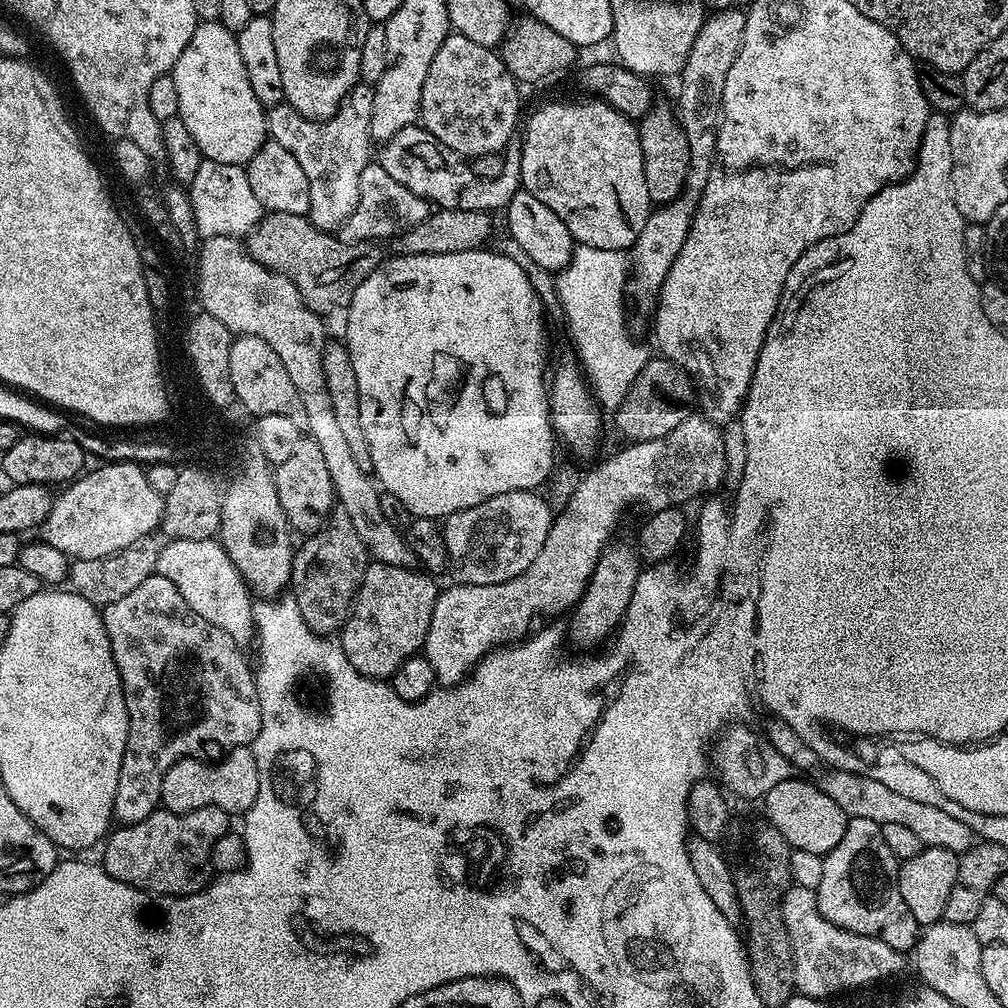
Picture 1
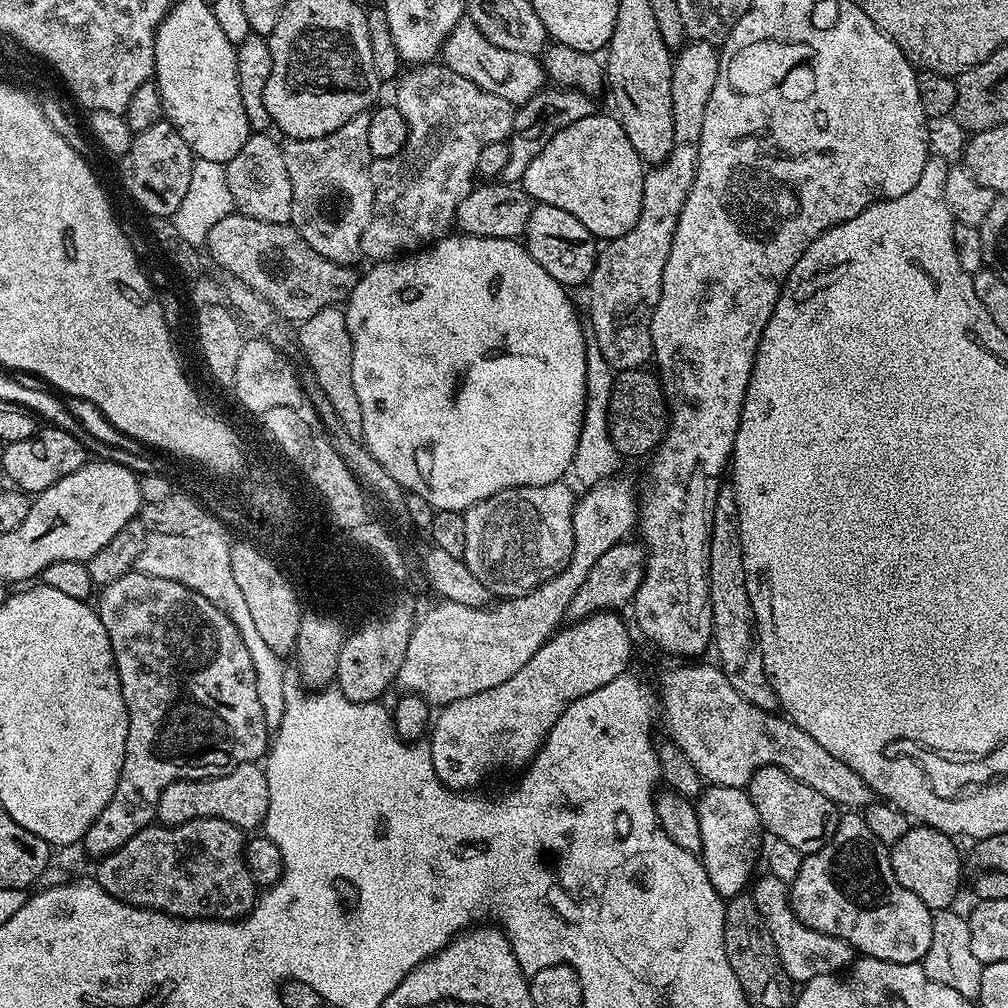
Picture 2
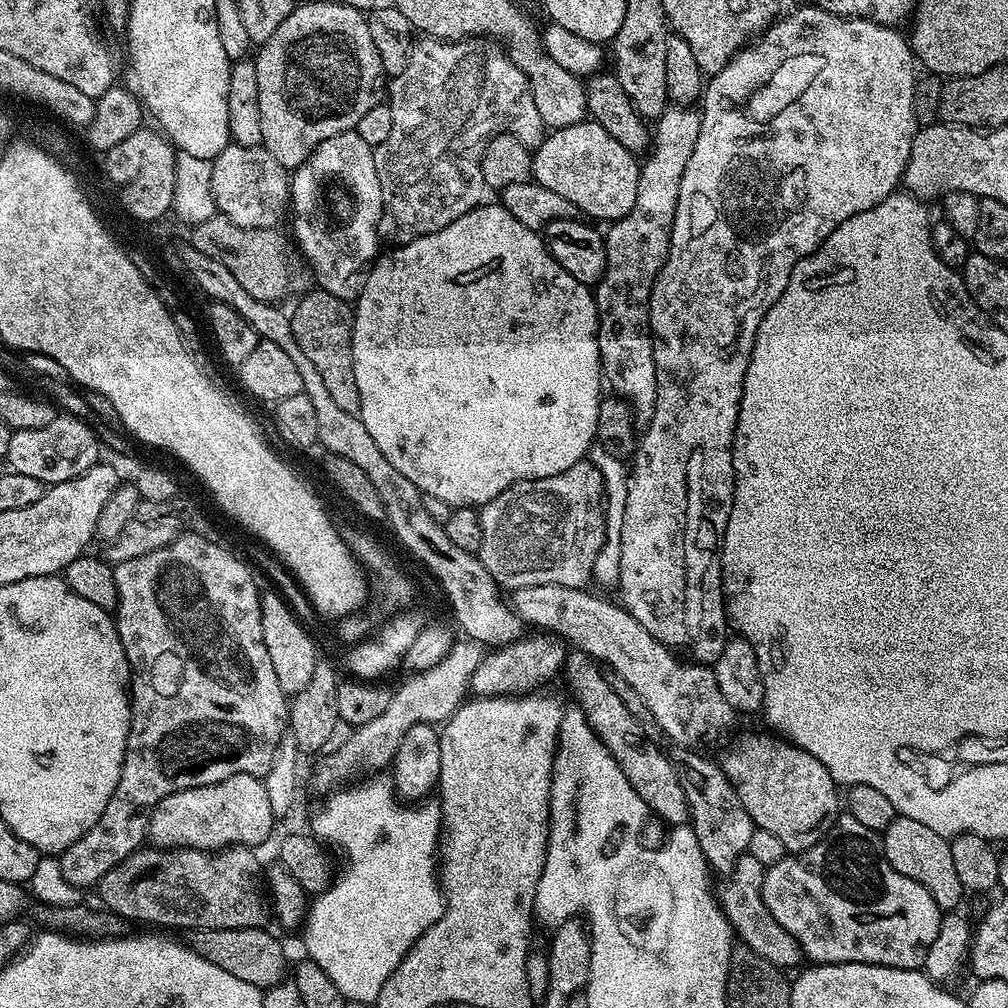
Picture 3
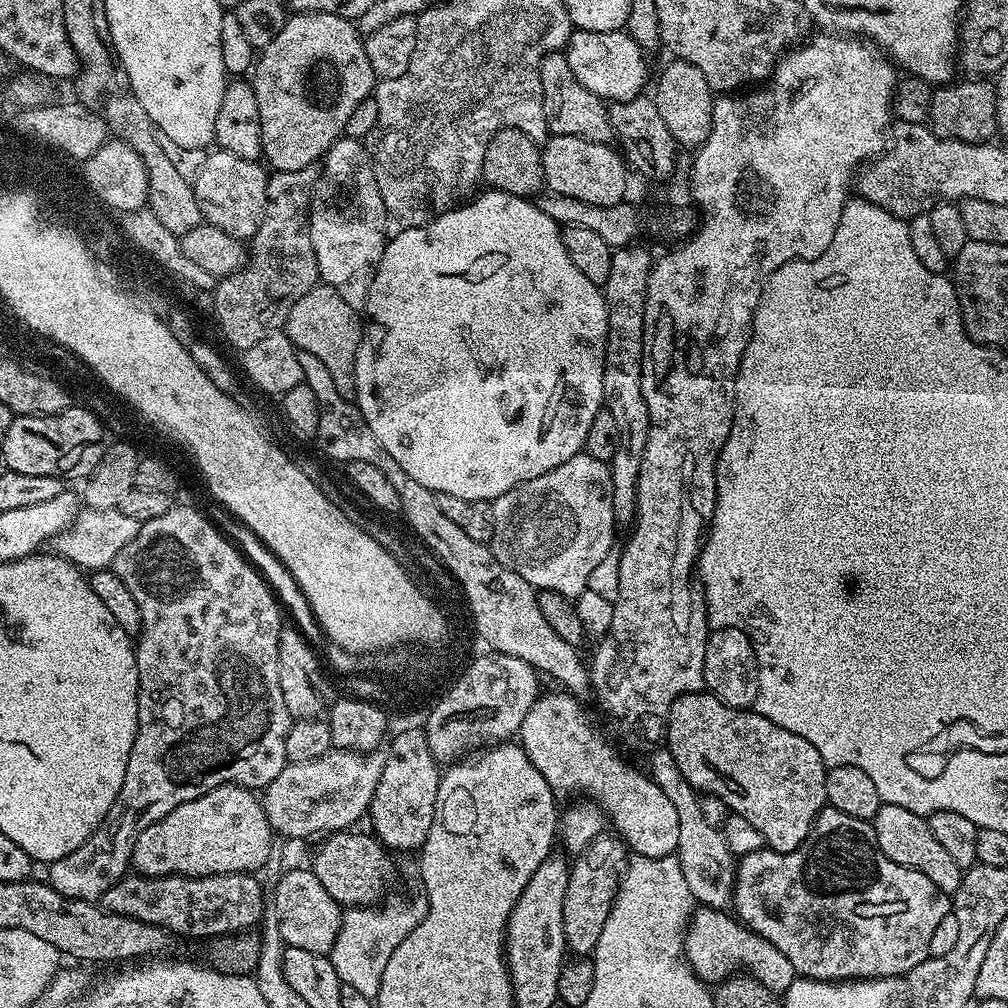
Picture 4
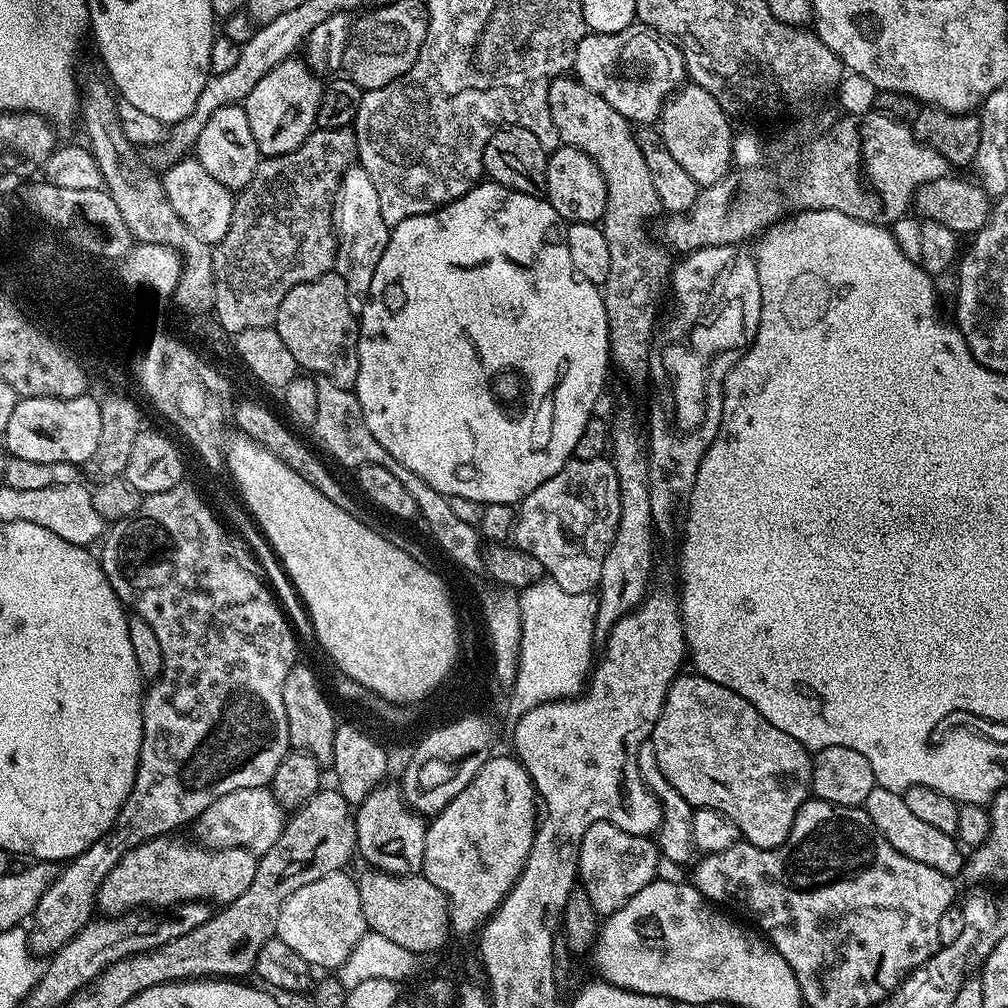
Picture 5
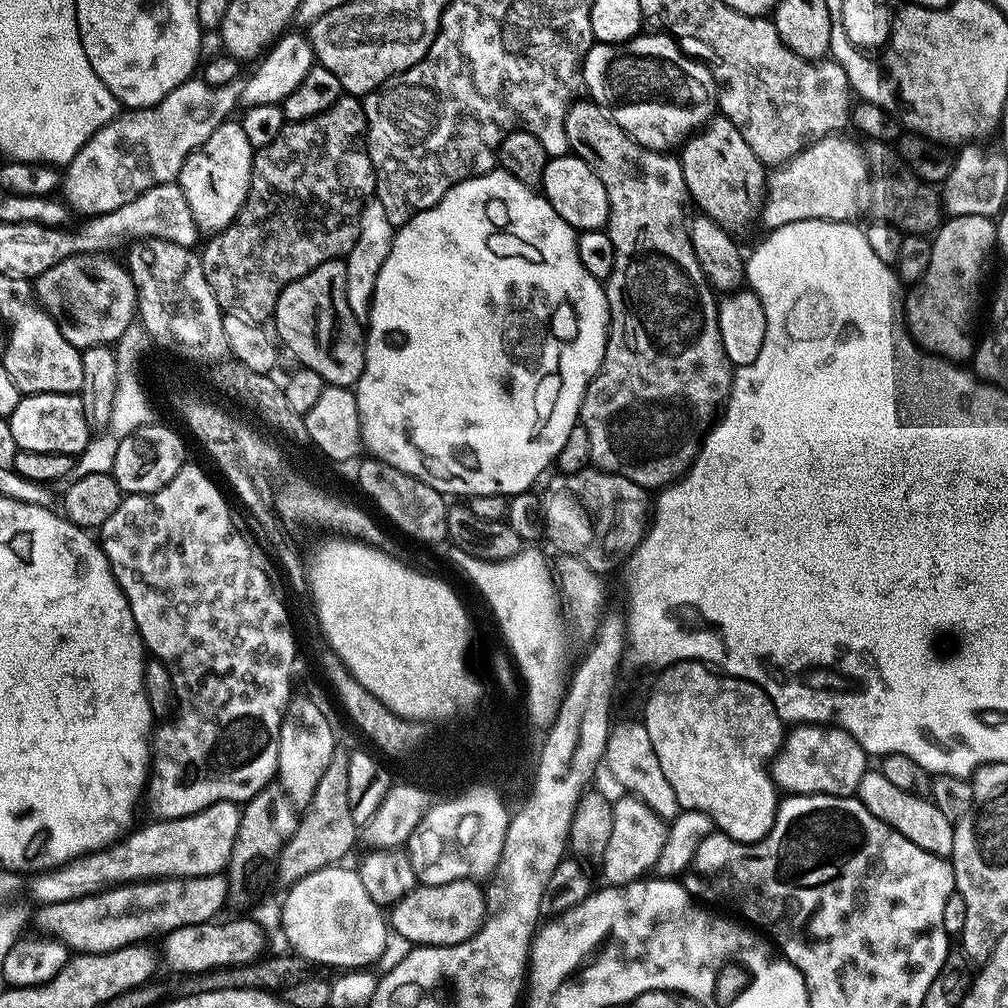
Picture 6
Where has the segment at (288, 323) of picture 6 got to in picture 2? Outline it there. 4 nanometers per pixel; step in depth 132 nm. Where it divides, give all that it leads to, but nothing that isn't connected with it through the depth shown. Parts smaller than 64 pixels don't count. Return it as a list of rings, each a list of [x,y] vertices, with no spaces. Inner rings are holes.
[[[340,306],[318,310],[299,325],[300,352],[312,371],[315,387],[326,394],[332,407],[335,423],[343,428],[346,434],[360,438],[362,430],[362,405],[358,403],[358,393],[354,391],[354,346],[350,330],[346,326],[345,309]]]

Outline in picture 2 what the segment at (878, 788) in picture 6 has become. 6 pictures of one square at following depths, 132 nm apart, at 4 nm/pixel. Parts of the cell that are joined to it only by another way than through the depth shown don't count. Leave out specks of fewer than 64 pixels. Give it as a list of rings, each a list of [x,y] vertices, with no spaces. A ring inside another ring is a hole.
[[[923,826],[908,827],[906,834],[890,848],[894,878],[898,878],[906,890],[918,894],[918,898],[922,898],[928,908],[951,909],[960,892],[960,864],[962,868],[962,852],[960,856],[956,844],[957,841],[945,832]]]

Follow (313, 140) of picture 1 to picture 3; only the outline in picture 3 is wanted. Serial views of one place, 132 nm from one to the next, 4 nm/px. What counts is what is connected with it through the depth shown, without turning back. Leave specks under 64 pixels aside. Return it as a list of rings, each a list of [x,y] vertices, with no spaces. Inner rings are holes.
[[[343,132],[334,138],[326,138],[312,153],[295,169],[290,180],[290,216],[296,227],[296,240],[303,259],[310,265],[310,272],[316,275],[316,280],[323,291],[334,294],[334,298],[352,302],[359,296],[362,287],[361,277],[352,276],[355,272],[363,273],[375,261],[378,255],[378,222],[384,213],[382,206],[382,186],[378,182],[378,170],[374,170],[374,148],[367,145],[355,132]],[[344,144],[348,151],[348,177],[340,176],[340,160],[332,156]],[[328,211],[340,216],[340,224],[328,224]]]

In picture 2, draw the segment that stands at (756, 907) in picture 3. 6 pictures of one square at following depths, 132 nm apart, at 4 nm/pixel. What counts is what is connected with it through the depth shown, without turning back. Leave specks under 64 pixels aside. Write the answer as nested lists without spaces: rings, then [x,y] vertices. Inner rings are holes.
[[[764,874],[751,885],[750,895],[758,906],[770,934],[774,938],[774,946],[778,950],[778,958],[782,958],[782,966],[793,982],[807,982],[822,974],[837,974],[845,971],[853,963],[854,949],[844,940],[822,934],[810,926],[806,926],[794,914],[792,903],[788,897],[789,881]]]

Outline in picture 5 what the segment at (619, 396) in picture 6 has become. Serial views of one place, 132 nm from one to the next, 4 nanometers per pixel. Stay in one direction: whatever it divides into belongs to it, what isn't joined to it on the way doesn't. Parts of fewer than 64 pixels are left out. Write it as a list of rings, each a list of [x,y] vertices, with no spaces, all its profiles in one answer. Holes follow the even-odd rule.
[[[568,74],[556,77],[548,87],[548,101],[550,118],[554,118],[554,126],[560,135],[561,145],[582,150],[582,154],[586,154],[596,163],[606,182],[606,210],[602,227],[606,234],[606,242],[610,242],[610,278],[606,278],[606,282],[602,285],[602,295],[608,311],[610,360],[615,367],[617,364],[624,371],[626,379],[640,380],[643,376],[645,379],[649,375],[650,341],[653,339],[654,325],[657,323],[656,307],[659,306],[664,292],[666,296],[670,273],[674,267],[669,249],[660,242],[651,244],[647,234],[640,229],[640,224],[654,219],[656,215],[659,217],[662,212],[658,190],[650,174],[650,166],[646,162],[644,151],[640,149],[640,141],[633,125],[622,114],[618,114],[618,110],[614,110],[614,106],[606,102],[606,98],[594,94],[594,90],[587,88],[581,80]]]

